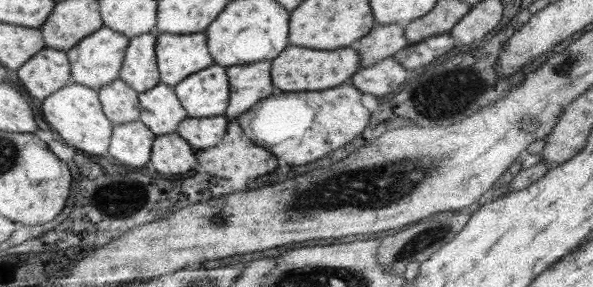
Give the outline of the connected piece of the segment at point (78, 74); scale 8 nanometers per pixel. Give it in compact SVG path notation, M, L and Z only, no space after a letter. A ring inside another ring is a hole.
M107 25L94 32L93 35L83 40L78 47L69 51L71 64L73 65L73 82L87 85L99 91L103 87L114 83L122 75L131 40L126 34L117 32Z

